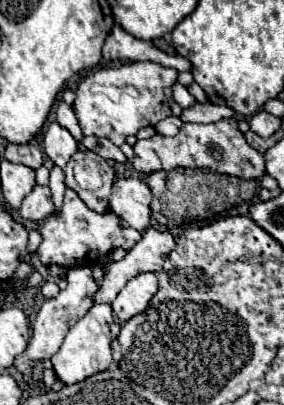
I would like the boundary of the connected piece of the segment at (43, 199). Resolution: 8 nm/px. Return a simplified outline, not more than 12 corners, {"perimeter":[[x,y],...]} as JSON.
{"perimeter":[[36,185],[24,197],[22,219],[40,223],[52,211],[50,189]]}

